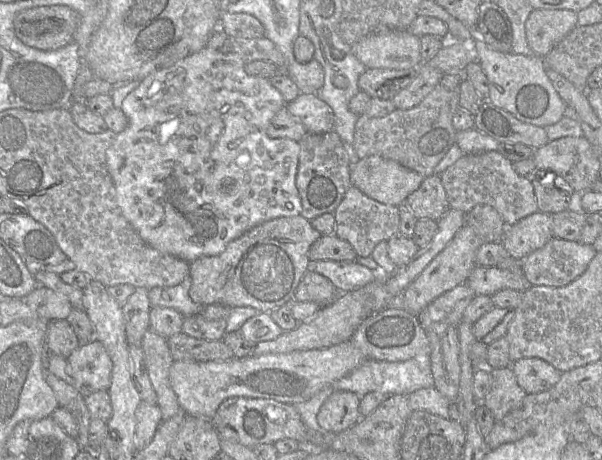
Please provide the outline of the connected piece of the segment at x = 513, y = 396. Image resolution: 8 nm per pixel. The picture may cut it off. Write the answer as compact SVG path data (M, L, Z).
M511 366L489 370L491 387L483 403L492 412L494 419L499 421L518 407L527 393L519 386Z

